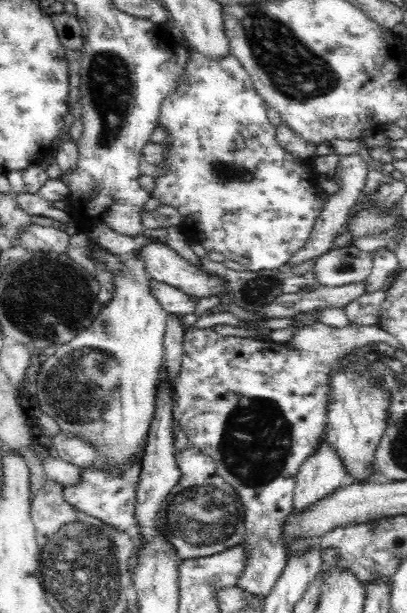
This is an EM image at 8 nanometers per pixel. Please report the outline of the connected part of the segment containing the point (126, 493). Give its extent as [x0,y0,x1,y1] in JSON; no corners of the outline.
[63,469,138,534]

